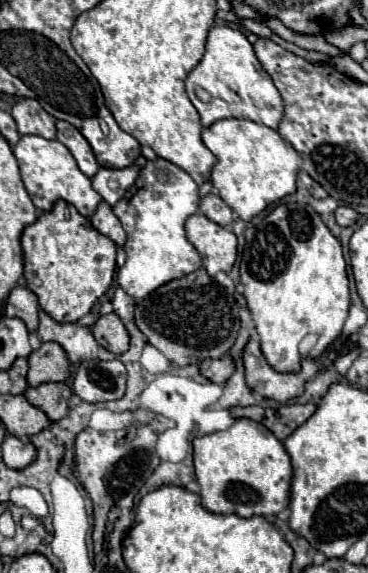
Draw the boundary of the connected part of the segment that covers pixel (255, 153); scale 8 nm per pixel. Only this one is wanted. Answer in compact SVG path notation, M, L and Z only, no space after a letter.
M222 119L202 133L204 145L218 159L212 167L210 183L240 219L250 221L274 201L296 191L300 155L278 135L278 131L244 119Z

